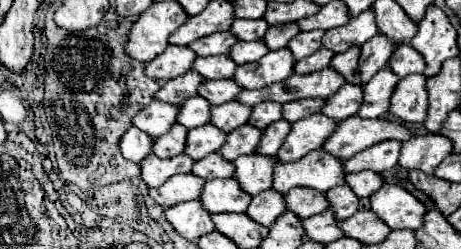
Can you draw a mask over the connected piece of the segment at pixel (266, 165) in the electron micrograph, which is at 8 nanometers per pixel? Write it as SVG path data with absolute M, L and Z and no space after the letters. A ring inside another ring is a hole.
M247 155L237 157L233 161L235 165L235 181L239 181L241 189L245 193L255 195L265 189L271 189L273 181L273 165L277 163L275 157L263 157L263 155Z

